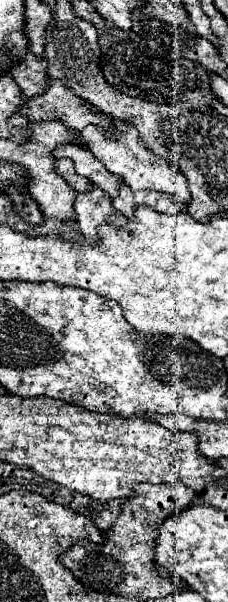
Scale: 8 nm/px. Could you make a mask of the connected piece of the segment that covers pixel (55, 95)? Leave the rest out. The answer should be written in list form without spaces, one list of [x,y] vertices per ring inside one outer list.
[[[51,78],[51,86],[35,98],[25,100],[21,114],[33,122],[51,122],[61,120],[75,132],[81,132],[89,124],[97,126],[107,138],[113,138],[115,120],[99,112],[89,102],[83,102],[71,88],[61,84],[61,80]]]

